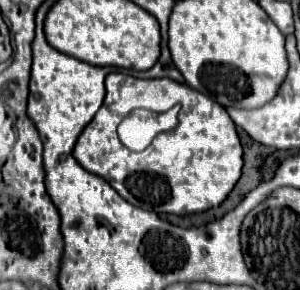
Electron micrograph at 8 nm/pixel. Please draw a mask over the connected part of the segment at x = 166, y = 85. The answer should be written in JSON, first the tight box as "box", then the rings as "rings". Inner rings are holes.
{"box":[73,73,243,215],"rings":[[[111,73],[105,79],[105,103],[79,135],[73,155],[91,173],[103,177],[125,201],[155,213],[189,215],[219,207],[233,191],[243,169],[243,147],[229,113],[207,95],[173,79],[135,79]],[[181,103],[175,129],[161,133],[141,151],[129,151],[117,137],[117,125],[133,109],[163,113]]]}

